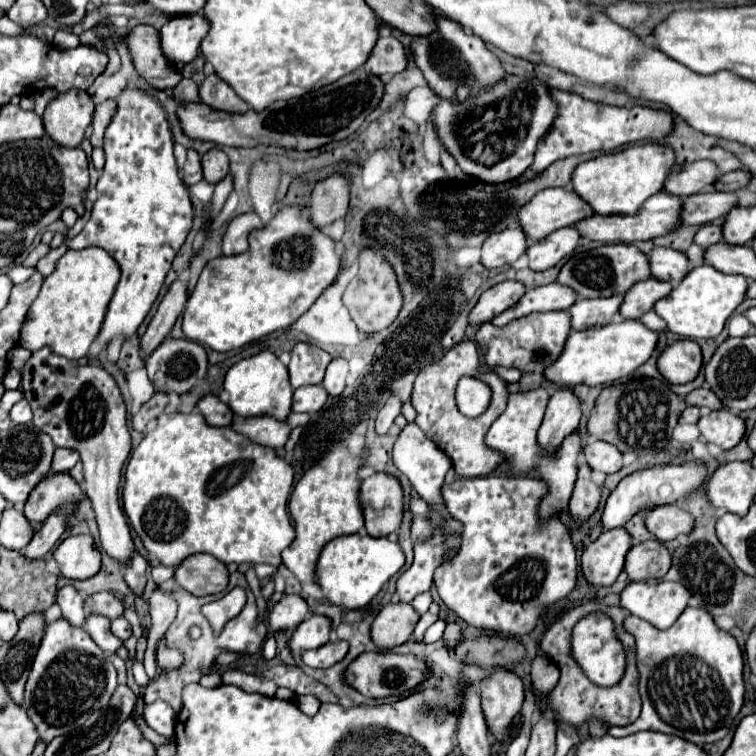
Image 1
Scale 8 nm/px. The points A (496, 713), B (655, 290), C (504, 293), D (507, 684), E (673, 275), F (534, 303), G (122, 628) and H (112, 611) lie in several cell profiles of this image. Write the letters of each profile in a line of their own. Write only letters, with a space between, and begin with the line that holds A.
A D
B
C
E
F
G
H

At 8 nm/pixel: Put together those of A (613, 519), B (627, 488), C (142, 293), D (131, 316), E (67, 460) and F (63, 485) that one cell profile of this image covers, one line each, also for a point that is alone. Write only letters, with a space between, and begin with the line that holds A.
A B
C D
E
F

